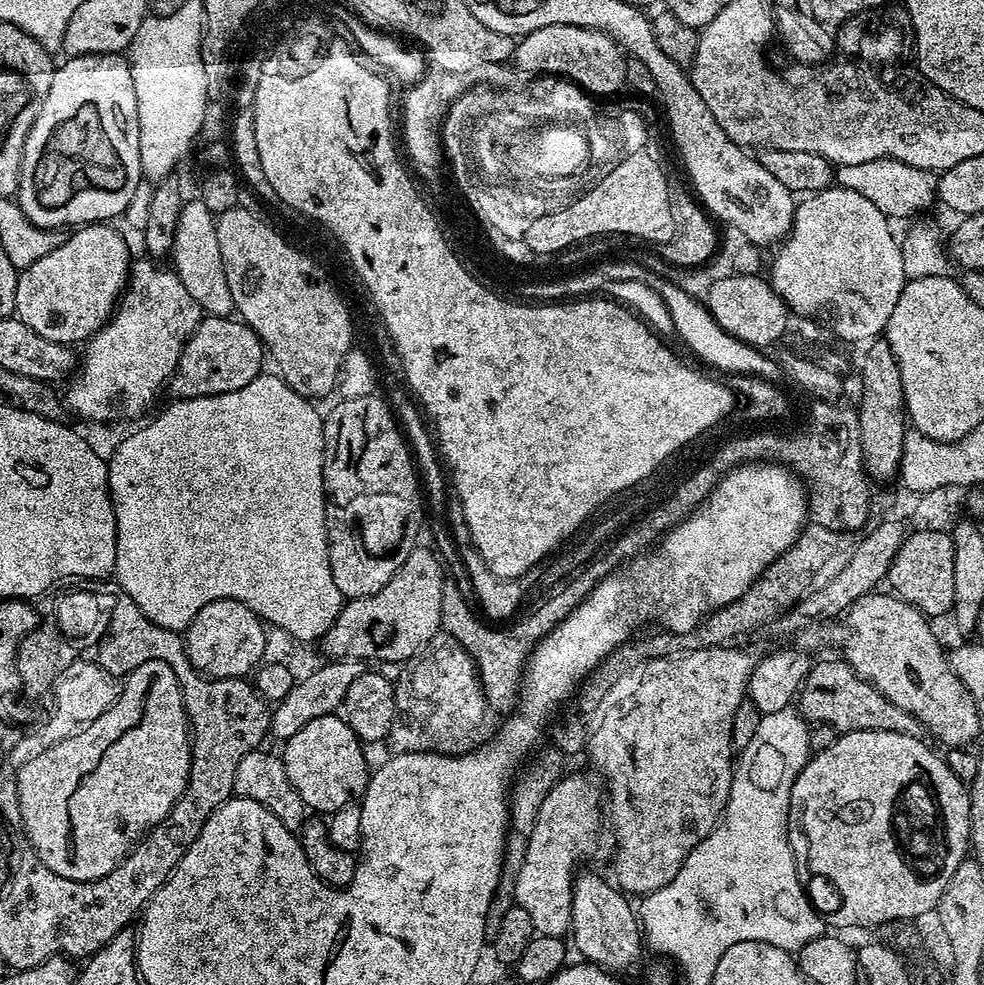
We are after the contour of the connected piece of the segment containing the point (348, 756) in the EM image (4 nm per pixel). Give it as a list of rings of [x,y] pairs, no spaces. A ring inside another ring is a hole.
[[[339,715],[319,716],[314,722],[306,722],[298,734],[283,741],[282,759],[286,778],[298,790],[305,809],[316,814],[331,814],[347,804],[359,801],[368,789],[370,767],[364,757],[365,745],[350,730],[348,723]]]

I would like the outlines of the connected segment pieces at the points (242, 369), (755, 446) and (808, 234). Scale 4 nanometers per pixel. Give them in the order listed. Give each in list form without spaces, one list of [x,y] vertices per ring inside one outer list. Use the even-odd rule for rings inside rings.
[[[205,315],[196,327],[196,333],[188,340],[187,346],[182,350],[180,361],[170,381],[172,396],[185,400],[199,396],[213,396],[214,394],[230,394],[230,390],[242,390],[242,386],[254,382],[265,371],[266,349],[260,336],[248,324],[232,316]]]
[[[816,402],[813,405],[808,412],[808,429],[805,432],[796,432],[793,436],[779,436],[776,432],[752,432],[749,436],[728,440],[717,450],[712,464],[721,472],[731,471],[741,464],[768,461],[783,464],[804,481],[808,493],[808,510],[815,523],[829,525],[841,534],[856,532],[868,520],[868,484],[870,485],[860,445],[860,417],[855,407],[839,408],[841,405],[836,402]]]
[[[833,186],[821,192],[805,195],[797,203],[796,217],[792,223],[792,228],[788,231],[788,235],[784,237],[779,247],[775,249],[775,252],[777,252],[776,257],[772,260],[772,276],[770,275],[773,290],[783,298],[784,303],[795,315],[797,312],[800,316],[817,316],[822,323],[829,324],[832,327],[833,334],[840,340],[864,340],[863,342],[868,342],[879,337],[887,329],[890,314],[894,310],[894,306],[898,306],[898,298],[902,294],[906,283],[902,270],[900,245],[897,237],[892,237],[892,228],[888,224],[891,224],[889,217],[884,216],[882,210],[878,210],[878,206],[874,206],[874,202],[862,198],[862,194],[854,194],[854,190]]]

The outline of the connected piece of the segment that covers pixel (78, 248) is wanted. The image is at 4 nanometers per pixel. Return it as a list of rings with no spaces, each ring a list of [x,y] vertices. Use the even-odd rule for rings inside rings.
[[[108,222],[77,227],[73,236],[65,235],[58,250],[50,250],[46,258],[38,258],[34,266],[17,275],[15,315],[30,326],[34,334],[42,334],[42,338],[50,338],[50,342],[76,346],[76,343],[87,342],[102,325],[108,323],[130,275],[128,244],[112,227]]]

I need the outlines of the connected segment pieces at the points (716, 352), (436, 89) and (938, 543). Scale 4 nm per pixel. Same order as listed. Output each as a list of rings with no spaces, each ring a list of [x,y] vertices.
[[[612,258],[607,262],[600,262],[596,272],[603,278],[623,278],[625,280],[640,280],[642,283],[651,284],[654,291],[661,296],[666,308],[673,319],[675,335],[684,339],[684,344],[700,360],[705,360],[712,368],[721,368],[727,374],[738,376],[757,376],[763,380],[779,381],[782,376],[782,368],[768,357],[767,351],[750,346],[722,330],[716,319],[708,312],[707,307],[701,301],[691,297],[686,290],[680,290],[672,281],[664,277],[655,276],[644,268],[643,263],[636,263],[625,258]]]
[[[492,63],[484,69],[476,72],[468,70],[442,70],[431,67],[416,84],[411,85],[405,92],[404,104],[402,106],[402,134],[404,144],[414,160],[414,164],[420,168],[423,165],[433,169],[443,167],[444,149],[443,139],[430,140],[430,134],[442,132],[444,121],[449,112],[450,106],[462,94],[469,91],[478,84],[486,83],[498,90],[514,90],[522,79],[522,74],[515,65],[511,63]]]
[[[921,527],[920,532],[909,531],[894,558],[887,579],[892,580],[901,600],[913,604],[929,618],[948,616],[954,603],[954,542],[948,532],[936,532]]]

